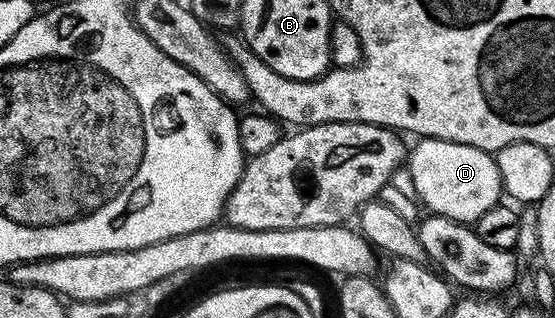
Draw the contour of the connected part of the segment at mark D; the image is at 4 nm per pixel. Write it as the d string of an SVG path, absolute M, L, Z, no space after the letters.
M430 136L418 139L417 145L410 147L407 152L407 170L411 178L415 178L415 190L417 200L432 215L442 216L448 220L453 220L456 224L476 225L487 210L491 210L497 204L502 203L503 189L496 159L490 153L479 150L475 146L467 146L459 142L447 142L446 140L436 140Z

